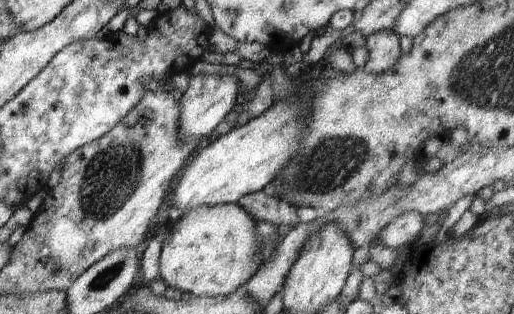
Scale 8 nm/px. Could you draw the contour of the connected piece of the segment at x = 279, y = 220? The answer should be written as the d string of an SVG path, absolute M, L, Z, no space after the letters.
M264 190L253 192L237 200L239 204L255 221L267 221L274 226L295 226L298 213L295 206L281 198L275 198Z

